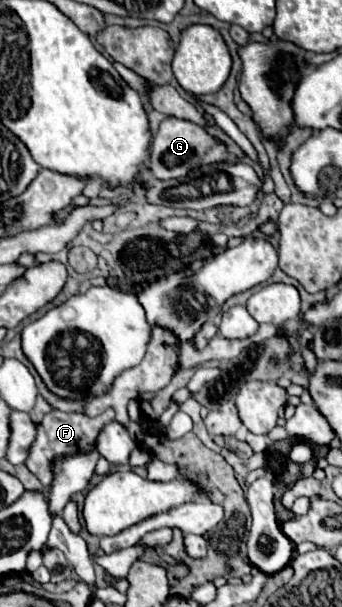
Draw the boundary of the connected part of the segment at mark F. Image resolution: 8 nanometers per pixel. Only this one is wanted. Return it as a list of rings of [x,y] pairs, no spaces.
[[[113,409],[103,411],[97,417],[87,417],[83,413],[61,413],[61,411],[49,411],[43,421],[37,425],[37,437],[29,449],[29,457],[25,461],[27,469],[43,483],[43,487],[49,491],[51,489],[51,481],[53,481],[53,473],[51,473],[51,465],[53,461],[67,457],[67,455],[77,455],[77,453],[87,453],[95,447],[97,435],[99,431],[111,423],[115,417]]]

